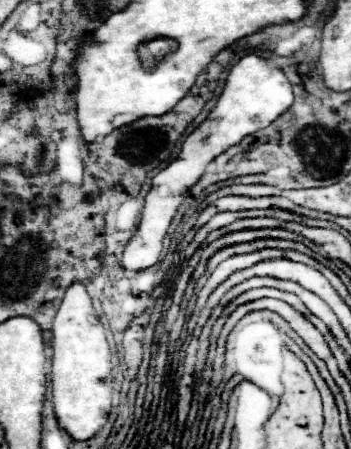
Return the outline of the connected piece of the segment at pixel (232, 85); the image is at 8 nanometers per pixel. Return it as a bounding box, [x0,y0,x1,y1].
[122,55,294,271]

